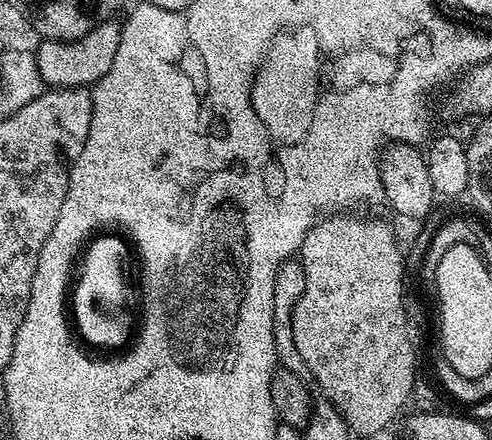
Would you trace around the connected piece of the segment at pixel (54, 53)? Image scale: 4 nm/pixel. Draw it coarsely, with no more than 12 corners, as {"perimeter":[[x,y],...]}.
{"perimeter":[[101,21],[78,41],[41,41],[43,86],[84,89],[108,75],[123,26]]}

